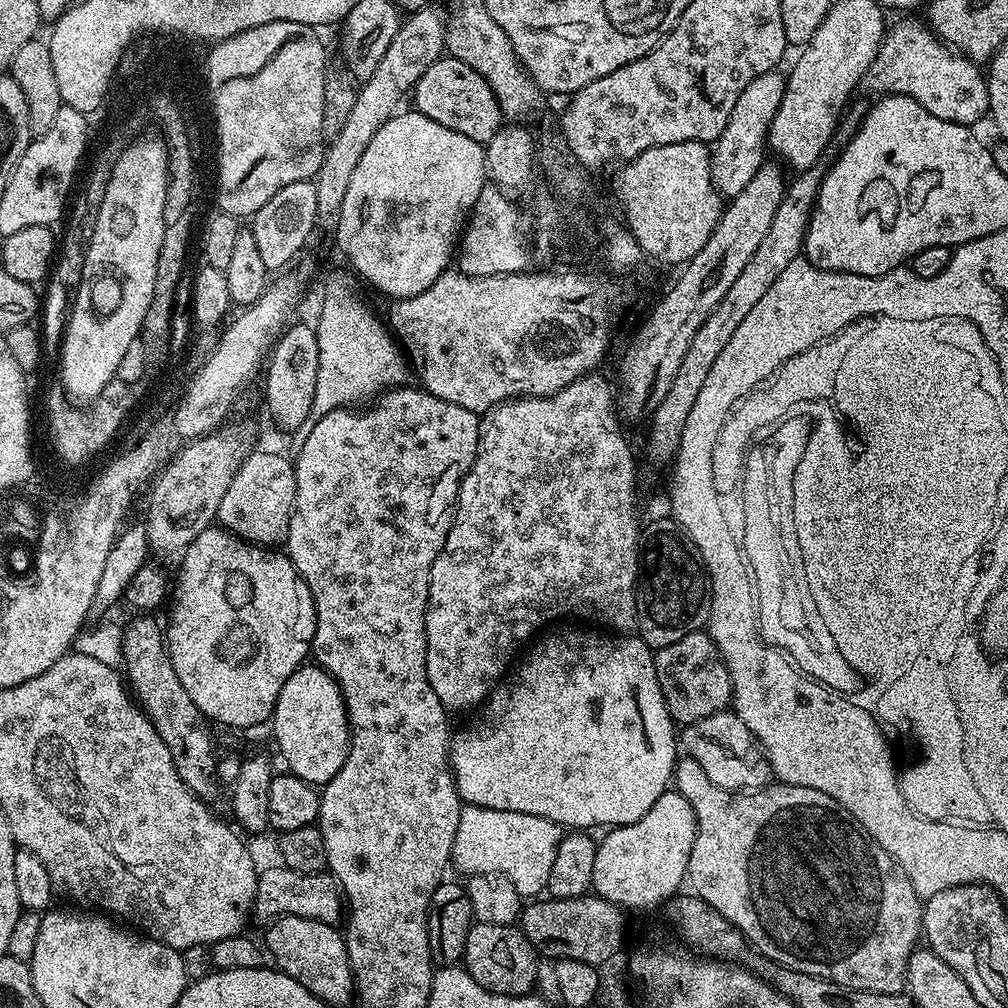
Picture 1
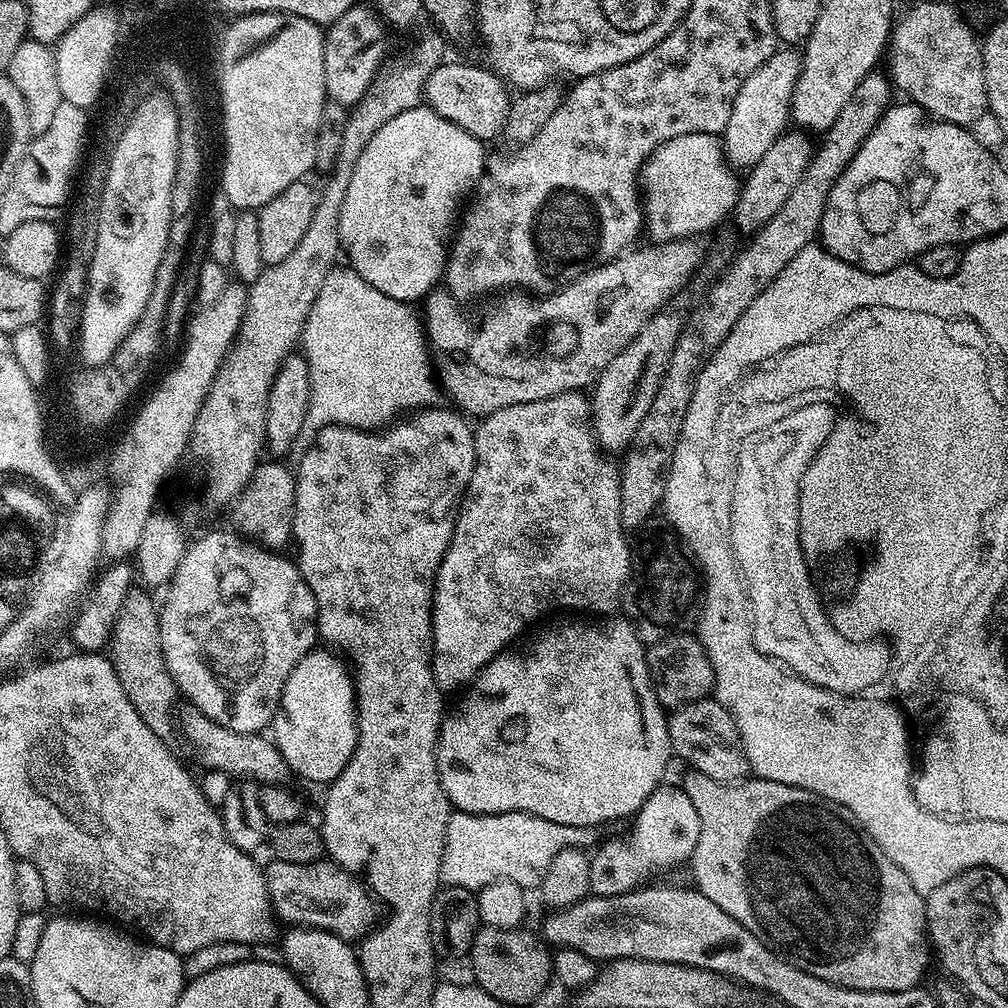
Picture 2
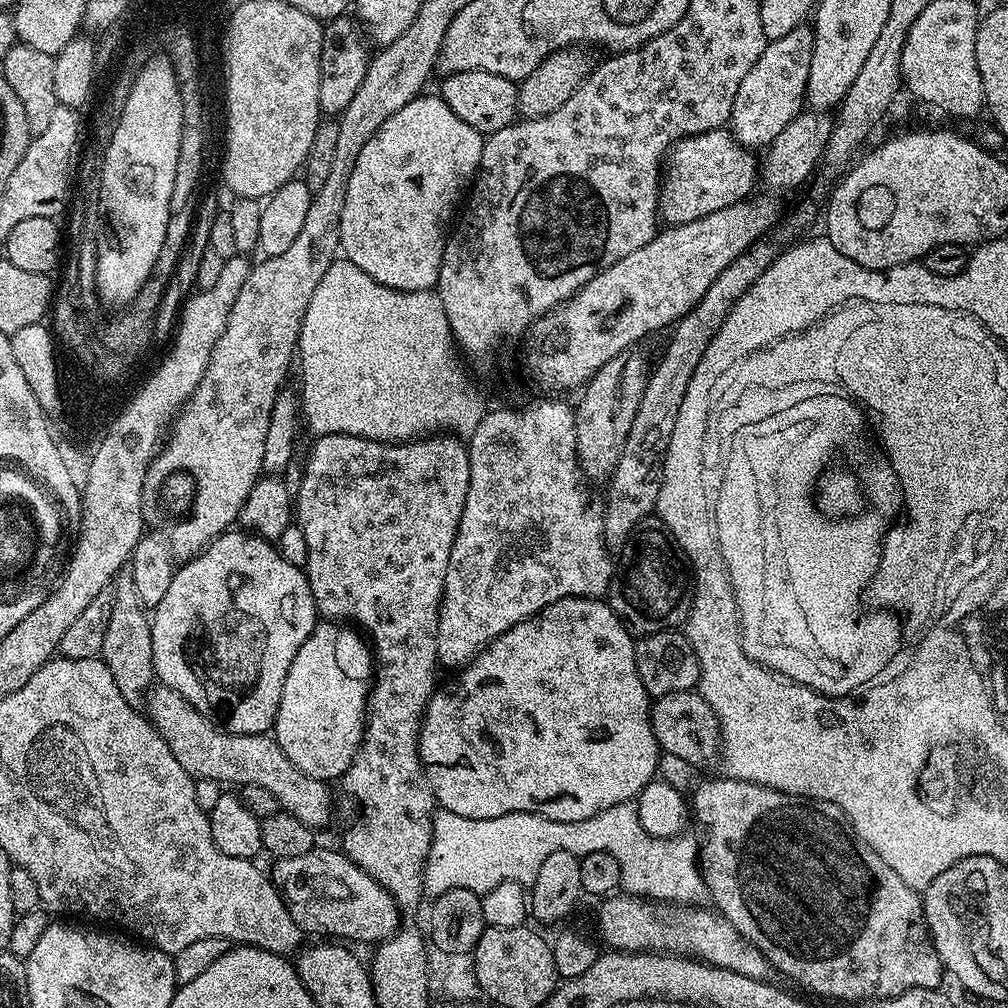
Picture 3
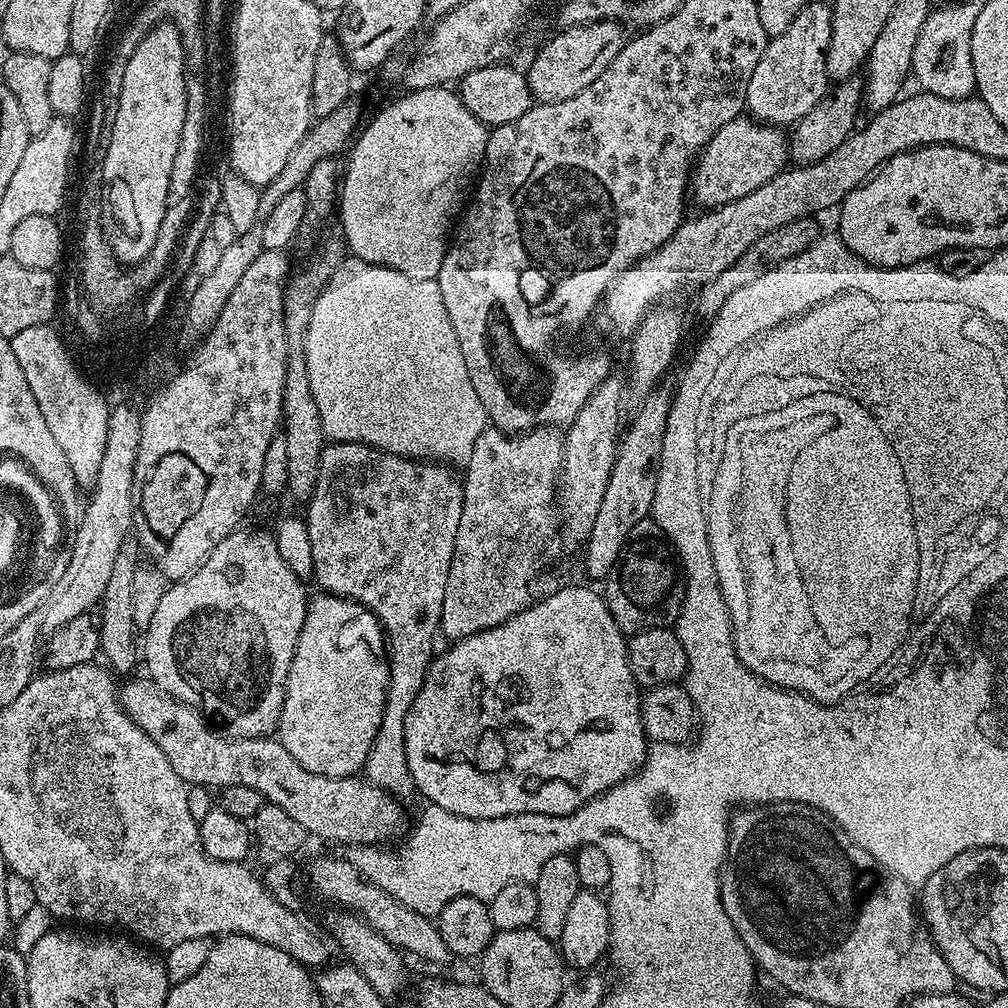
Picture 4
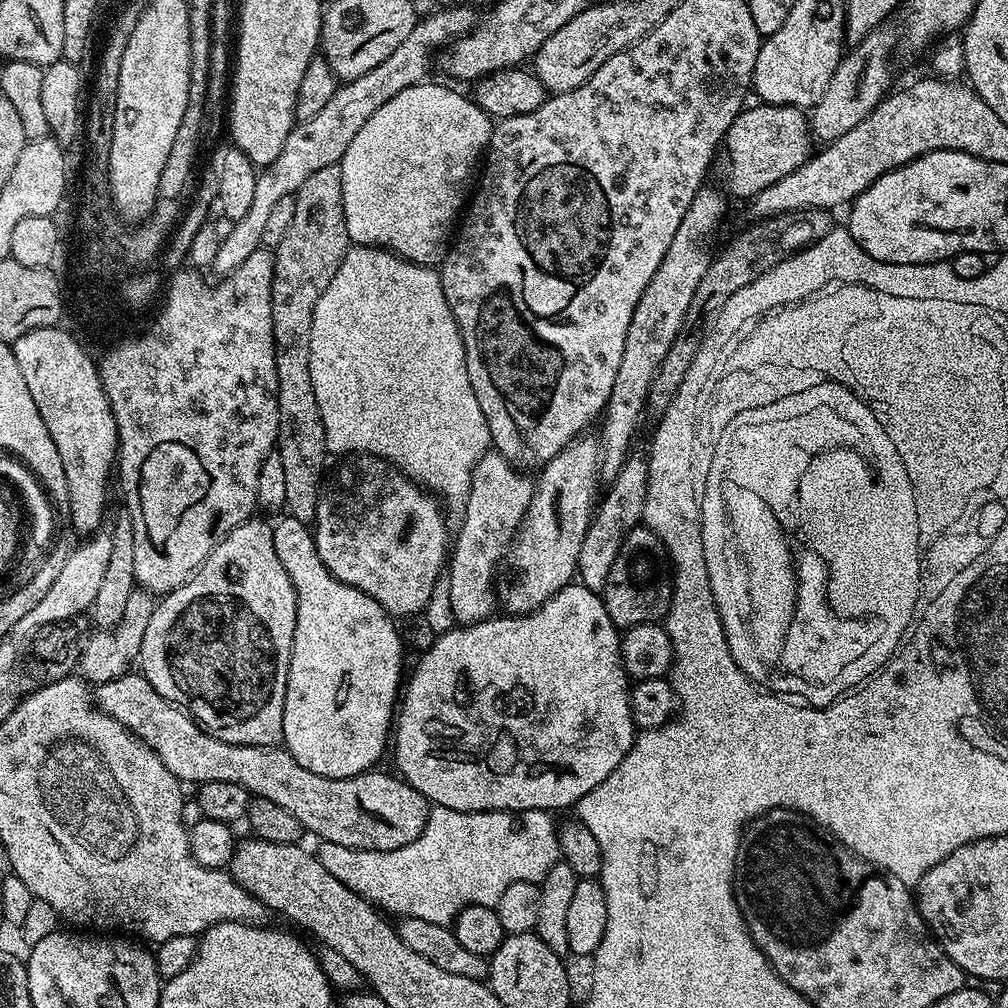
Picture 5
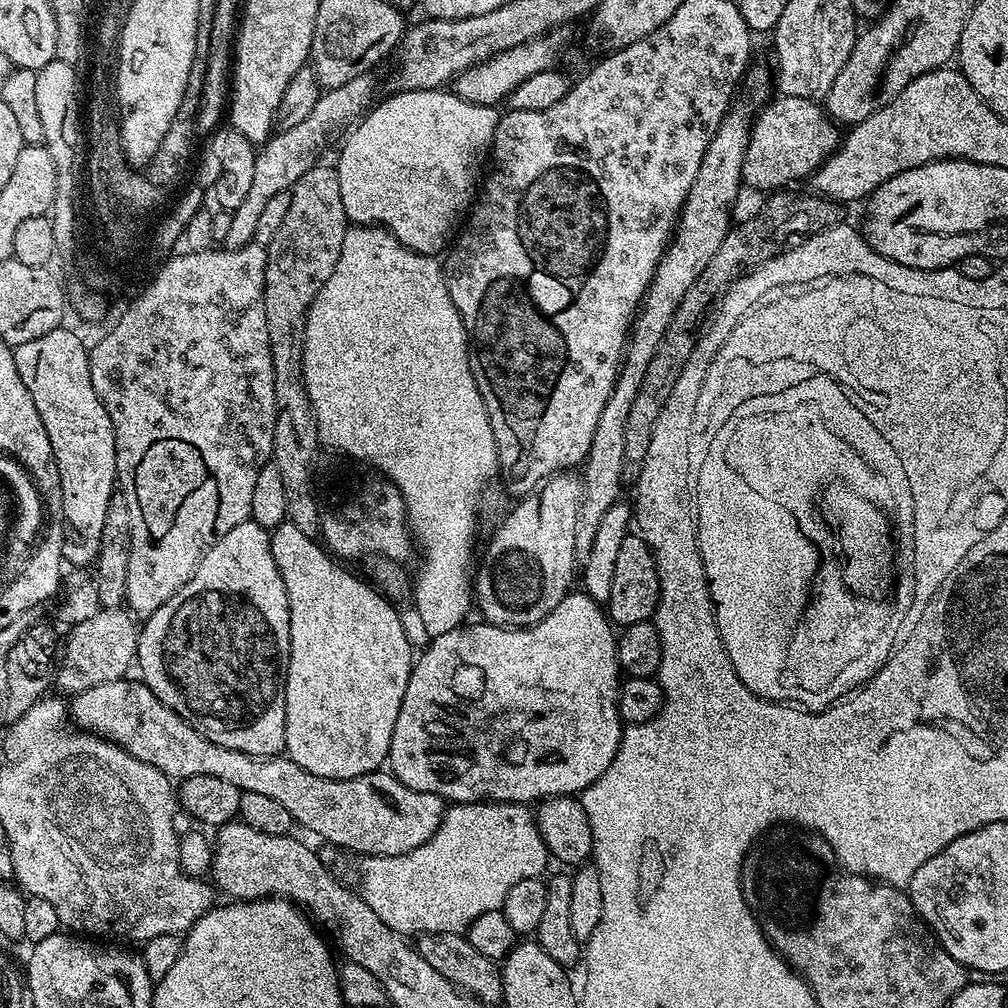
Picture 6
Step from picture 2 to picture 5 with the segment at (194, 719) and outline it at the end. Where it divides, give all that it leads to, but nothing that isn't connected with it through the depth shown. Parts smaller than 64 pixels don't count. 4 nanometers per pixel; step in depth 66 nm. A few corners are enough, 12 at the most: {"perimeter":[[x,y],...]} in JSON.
{"perimeter":[[143,674],[94,703],[177,780],[234,782],[301,829],[389,852],[428,825],[399,775],[331,780],[283,747],[227,744]]}

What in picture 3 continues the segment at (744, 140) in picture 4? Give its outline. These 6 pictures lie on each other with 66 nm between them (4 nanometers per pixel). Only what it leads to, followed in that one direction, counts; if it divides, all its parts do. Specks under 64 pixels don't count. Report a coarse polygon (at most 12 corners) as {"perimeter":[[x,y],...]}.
{"perimeter":[[727,127],[677,142],[660,215],[694,222],[747,200],[758,156]]}

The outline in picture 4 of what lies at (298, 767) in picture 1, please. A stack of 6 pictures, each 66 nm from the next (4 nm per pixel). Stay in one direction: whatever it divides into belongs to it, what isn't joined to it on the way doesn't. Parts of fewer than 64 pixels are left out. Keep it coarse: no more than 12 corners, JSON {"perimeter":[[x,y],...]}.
{"perimeter":[[313,595],[278,739],[354,776],[388,693],[380,620]]}

